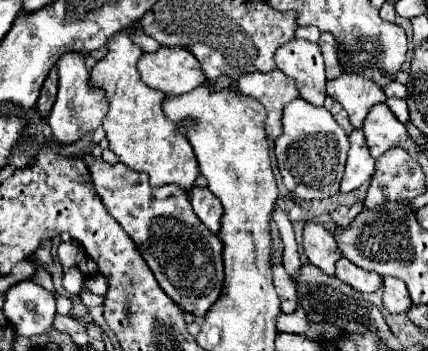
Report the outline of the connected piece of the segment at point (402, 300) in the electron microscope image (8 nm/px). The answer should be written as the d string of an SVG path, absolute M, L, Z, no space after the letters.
M386 276L382 290L384 290L384 308L388 312L406 312L412 306L408 290L404 288L404 282L400 278Z

